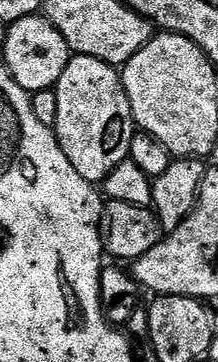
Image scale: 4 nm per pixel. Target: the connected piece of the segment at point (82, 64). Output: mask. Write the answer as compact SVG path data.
M70 56L63 75L56 83L57 108L55 123L51 126L57 142L71 159L71 167L94 183L104 182L105 177L127 160L131 139L135 132L131 103L121 82L120 72L114 66L94 57Z

